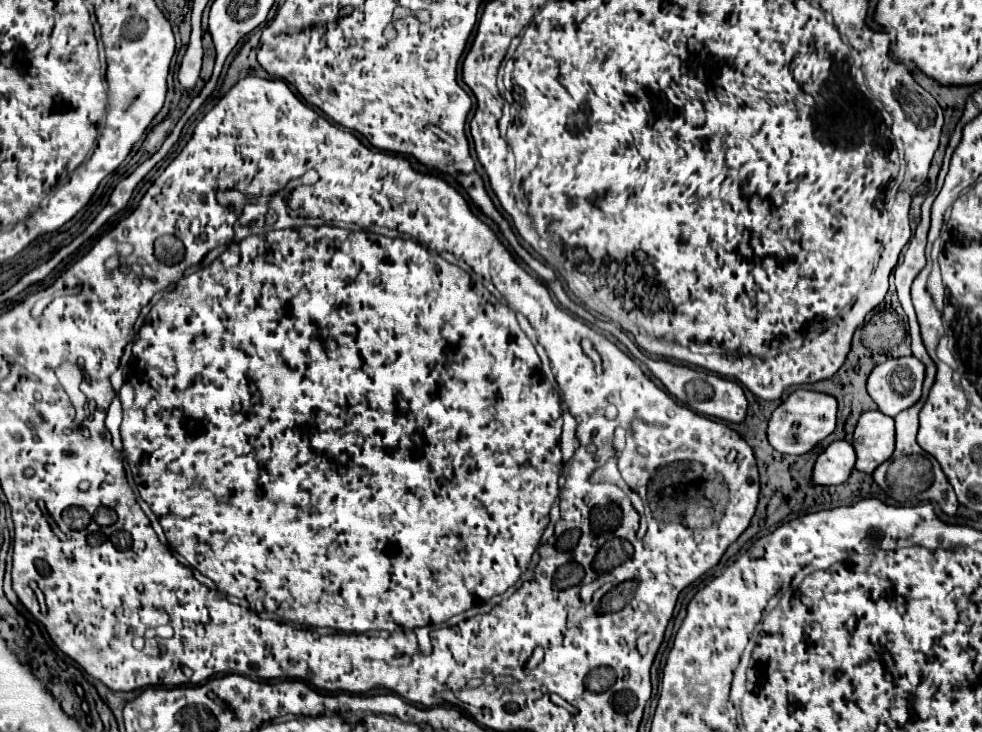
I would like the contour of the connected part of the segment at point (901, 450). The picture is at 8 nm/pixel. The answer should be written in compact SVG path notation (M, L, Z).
M924 397L912 407L912 409L906 409L904 413L896 415L894 421L896 421L896 449L892 453L892 459L888 459L886 463L882 463L874 473L874 481L886 491L886 493L894 493L894 495L902 495L906 499L916 499L918 503L936 503L940 505L940 509L946 513L946 515L954 515L956 509L958 509L958 501L956 501L956 495L954 495L954 489L952 485L948 483L946 475L942 473L938 461L928 455L924 449L920 449L920 445L916 445L916 433L918 433L918 413L924 405Z

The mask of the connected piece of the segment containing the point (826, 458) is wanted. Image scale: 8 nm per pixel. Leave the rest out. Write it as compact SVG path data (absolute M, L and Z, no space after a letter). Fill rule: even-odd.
M834 441L818 455L812 469L812 483L824 487L844 483L854 469L854 461L852 445L848 441Z

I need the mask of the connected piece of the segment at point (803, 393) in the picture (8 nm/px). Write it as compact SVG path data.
M796 389L778 409L772 413L768 421L768 441L770 445L786 455L804 455L808 453L818 441L828 437L836 427L836 399L826 393Z

